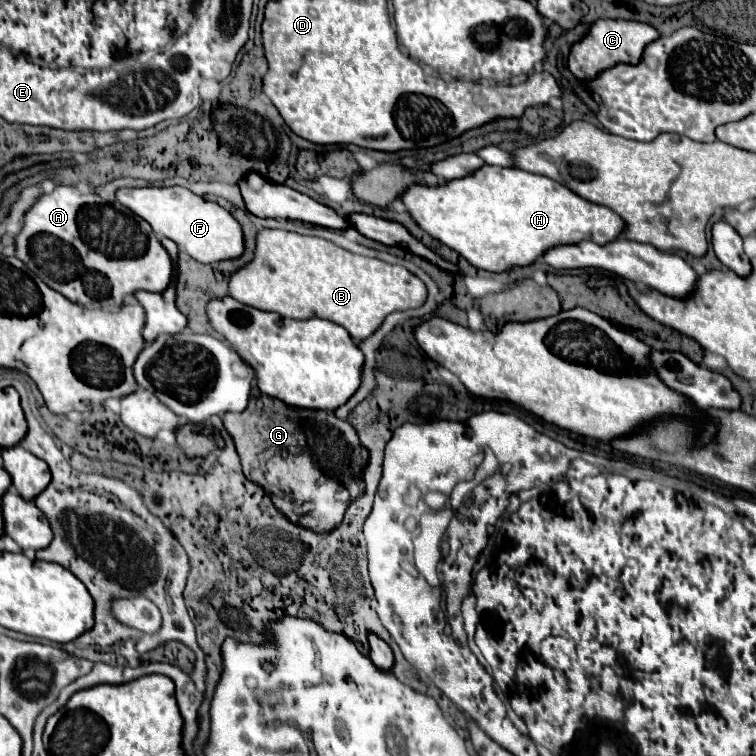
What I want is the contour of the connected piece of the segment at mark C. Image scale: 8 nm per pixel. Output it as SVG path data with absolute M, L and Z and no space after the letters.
M600 19L592 25L588 35L572 47L572 53L568 59L568 69L580 81L596 79L596 75L600 75L602 71L606 71L618 63L630 63L630 65L640 63L644 47L650 45L652 41L656 41L658 37L660 37L658 31L654 27L650 27L648 23L624 21L624 19Z

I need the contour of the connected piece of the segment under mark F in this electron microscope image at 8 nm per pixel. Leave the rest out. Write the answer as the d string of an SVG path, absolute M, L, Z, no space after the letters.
M184 187L120 189L116 197L124 207L146 219L152 225L154 233L172 239L182 251L188 251L188 255L200 263L236 259L244 253L244 233L234 215L218 203L204 201Z

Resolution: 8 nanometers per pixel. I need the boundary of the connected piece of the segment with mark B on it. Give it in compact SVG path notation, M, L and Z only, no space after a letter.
M264 229L258 233L258 239L256 239L254 261L248 267L236 271L236 275L232 277L230 295L244 305L252 305L260 311L274 311L274 313L280 313L282 317L328 319L332 323L346 327L352 339L364 341L384 323L386 315L394 311L422 307L428 293L426 293L426 285L402 265L390 265L380 259L350 253L346 249L340 249L332 241L326 241L320 237L304 237L292 231L280 231L280 229Z

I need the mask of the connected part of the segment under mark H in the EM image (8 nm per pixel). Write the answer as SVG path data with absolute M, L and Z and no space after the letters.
M490 165L444 187L412 185L400 201L434 239L460 253L474 267L496 273L532 265L552 247L580 241L606 245L618 239L626 227L612 209L582 199L558 181L522 169Z

